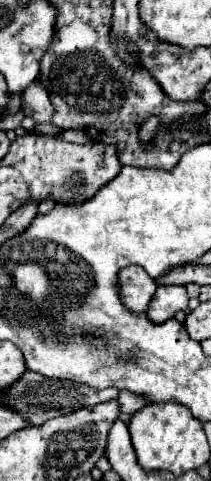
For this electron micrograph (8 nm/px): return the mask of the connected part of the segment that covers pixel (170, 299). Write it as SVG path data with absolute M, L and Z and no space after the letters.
M160 286L146 310L148 318L156 324L170 320L178 310L188 308L188 296L184 286Z

